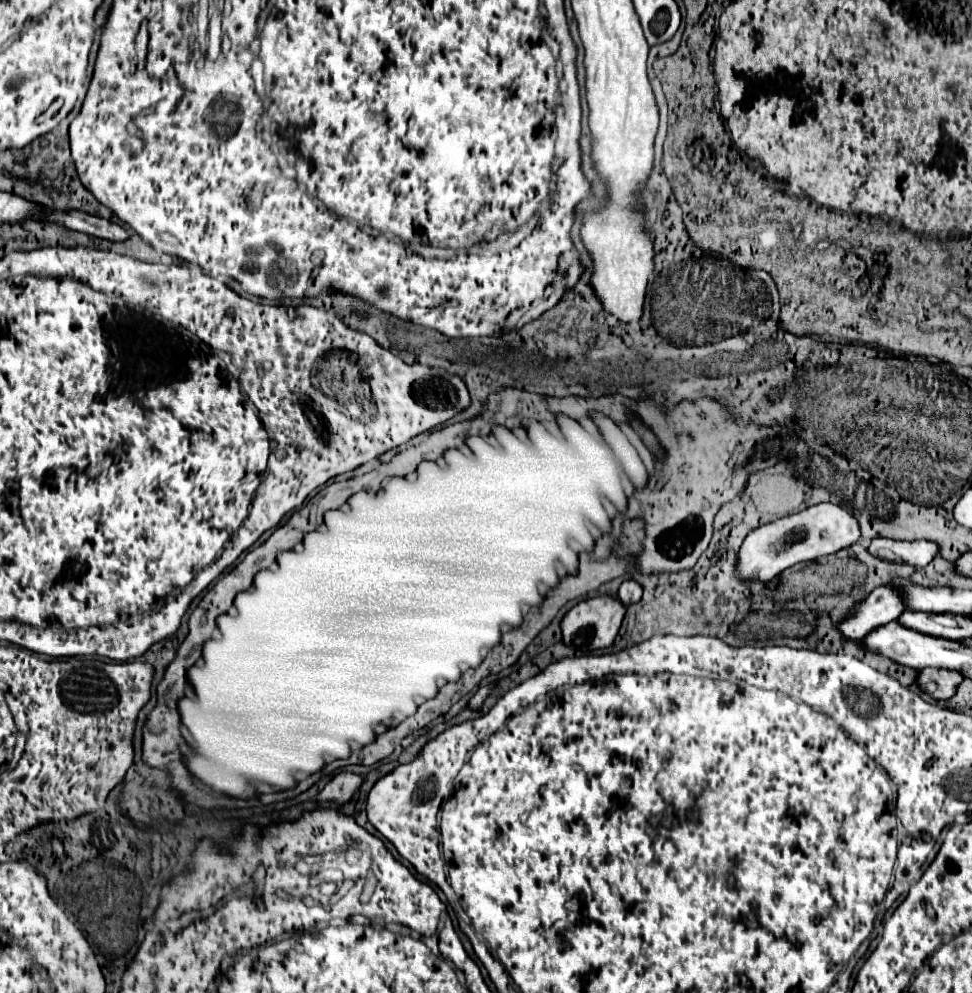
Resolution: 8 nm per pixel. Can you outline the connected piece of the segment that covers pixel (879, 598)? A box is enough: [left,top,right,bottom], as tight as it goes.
[837,586,905,640]

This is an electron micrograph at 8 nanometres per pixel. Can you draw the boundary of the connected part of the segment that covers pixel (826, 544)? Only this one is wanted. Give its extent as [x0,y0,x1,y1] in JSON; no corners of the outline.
[735,502,859,584]

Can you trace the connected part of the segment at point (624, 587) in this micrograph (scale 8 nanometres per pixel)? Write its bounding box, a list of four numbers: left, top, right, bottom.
[617,580,641,606]

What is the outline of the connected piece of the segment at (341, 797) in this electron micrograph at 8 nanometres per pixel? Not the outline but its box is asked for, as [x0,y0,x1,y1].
[317,772,361,804]

